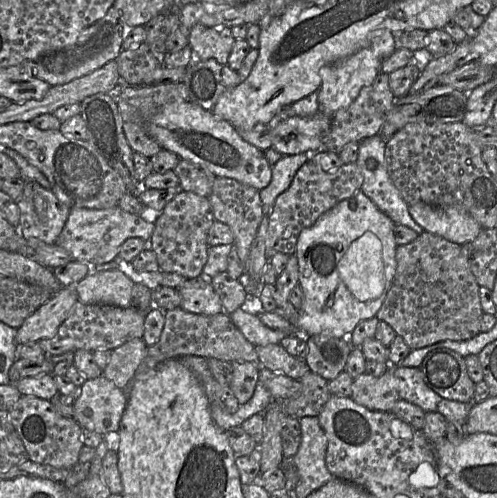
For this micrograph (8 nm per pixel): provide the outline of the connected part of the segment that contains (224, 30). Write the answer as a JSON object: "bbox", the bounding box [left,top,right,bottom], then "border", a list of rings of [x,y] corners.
{"bbox":[188,24,236,64],"border":[[[195,24],[189,31],[188,46],[196,60],[215,59],[227,64],[236,39],[229,27],[208,27]]]}

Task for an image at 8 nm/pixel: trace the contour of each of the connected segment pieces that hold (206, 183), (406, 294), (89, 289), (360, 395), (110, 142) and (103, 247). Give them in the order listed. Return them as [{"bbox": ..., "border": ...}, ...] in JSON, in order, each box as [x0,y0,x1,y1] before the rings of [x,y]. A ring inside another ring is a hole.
[{"bbox":[173,159,216,197],"border":[[[180,159],[173,171],[179,178],[182,191],[193,192],[201,197],[209,196],[216,176],[205,166]]]},{"bbox":[376,231,481,350],"border":[[[424,231],[413,242],[397,246],[396,261],[392,286],[376,318],[388,323],[411,350],[441,341],[465,341],[481,333],[480,287],[461,246]]]},{"bbox":[76,270,135,308],"border":[[[104,270],[88,274],[76,283],[79,302],[105,304],[121,308],[132,306],[132,289],[135,283],[119,270]]]},{"bbox":[351,368,399,412],"border":[[[393,368],[381,376],[362,374],[354,379],[351,398],[371,411],[391,412],[399,398],[398,382]]]},{"bbox":[80,93,147,195],"border":[[[97,93],[86,97],[80,102],[80,106],[80,115],[89,131],[90,143],[98,148],[108,163],[121,175],[131,193],[138,195],[146,190],[147,188],[144,187],[143,182],[137,182],[133,178],[134,151],[125,137],[123,122],[115,97],[112,94]]]},{"bbox":[56,206,154,266],"border":[[[119,206],[108,209],[71,208],[56,244],[72,255],[72,261],[82,261],[95,266],[118,259],[121,245],[130,238],[149,240],[154,227],[154,223],[128,213]]]}]

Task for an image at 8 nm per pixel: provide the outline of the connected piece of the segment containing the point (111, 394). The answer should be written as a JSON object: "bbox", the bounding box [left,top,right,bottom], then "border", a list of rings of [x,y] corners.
{"bbox":[73,376,127,435],"border":[[[105,376],[87,380],[73,404],[77,423],[101,435],[118,432],[127,407],[126,389],[117,387]]]}

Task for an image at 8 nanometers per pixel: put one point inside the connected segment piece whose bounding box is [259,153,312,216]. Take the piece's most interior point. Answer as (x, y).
(283, 171)

